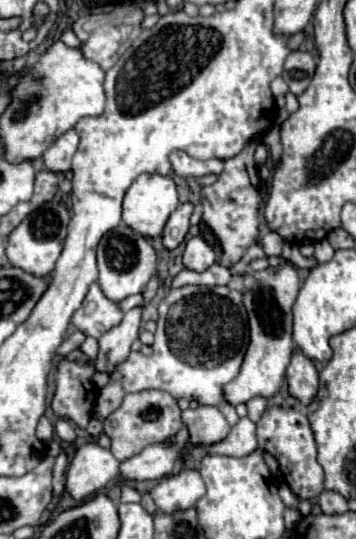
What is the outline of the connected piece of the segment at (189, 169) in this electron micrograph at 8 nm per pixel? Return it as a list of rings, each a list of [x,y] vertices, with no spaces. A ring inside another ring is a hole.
[[[173,152],[169,156],[173,172],[179,176],[193,176],[201,178],[205,174],[221,174],[223,160],[197,160],[187,156],[185,152]]]

